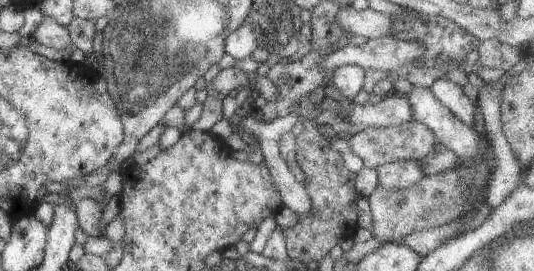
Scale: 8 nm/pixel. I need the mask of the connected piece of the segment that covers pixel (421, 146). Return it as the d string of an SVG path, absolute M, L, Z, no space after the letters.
M416 120L396 127L367 127L347 138L347 141L351 152L362 159L363 165L368 169L375 170L385 163L400 160L414 160L421 167L422 159L433 159L432 156L436 153L436 148L440 150L437 147L437 144L440 143L436 139L434 132Z

